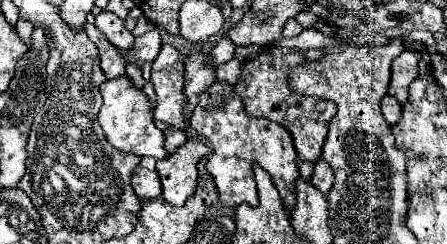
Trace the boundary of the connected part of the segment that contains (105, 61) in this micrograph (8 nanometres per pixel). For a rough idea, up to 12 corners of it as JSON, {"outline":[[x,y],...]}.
{"outline":[[92,23],[90,41],[98,47],[100,67],[108,79],[124,75],[126,61],[118,47]]}

